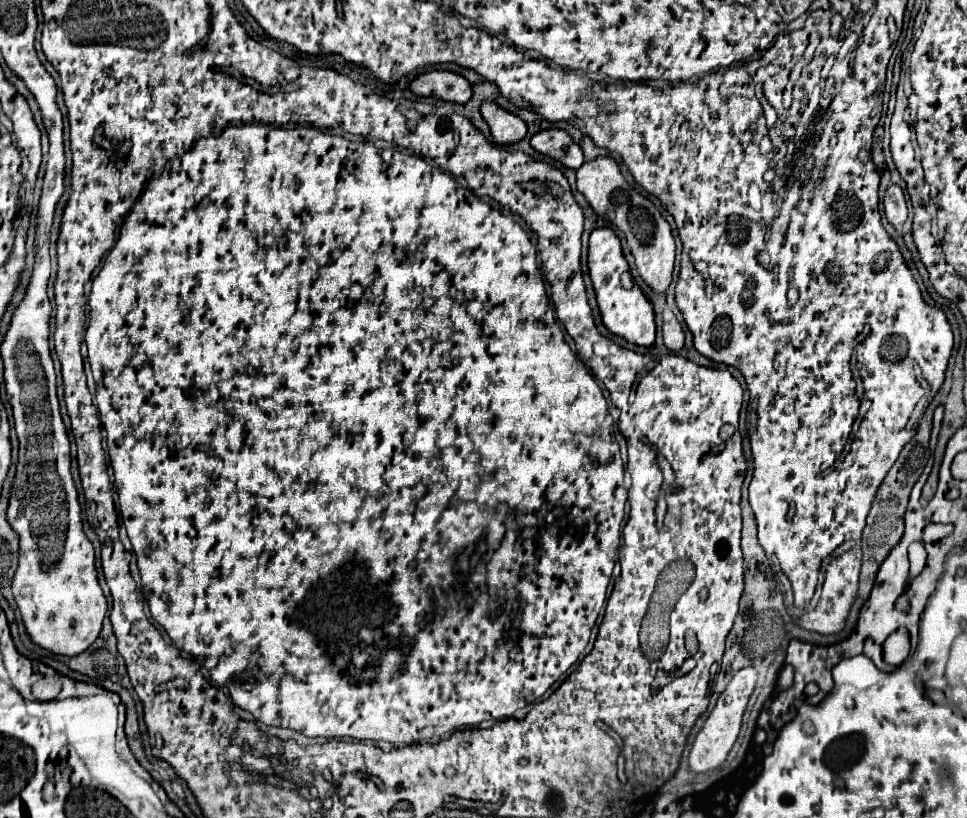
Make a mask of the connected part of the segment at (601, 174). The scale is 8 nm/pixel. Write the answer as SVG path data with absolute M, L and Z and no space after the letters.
M598 156L594 160L584 162L576 170L576 178L578 190L586 196L592 210L598 216L610 216L610 220L626 234L626 240L636 258L636 268L644 282L654 292L666 292L666 288L672 282L674 268L674 236L670 224L664 220L658 208L624 180L624 176L618 170L618 164L610 156Z

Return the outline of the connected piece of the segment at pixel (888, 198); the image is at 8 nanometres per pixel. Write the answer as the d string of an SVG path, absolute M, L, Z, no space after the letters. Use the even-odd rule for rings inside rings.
M890 184L884 196L884 212L886 212L886 220L898 228L906 222L908 216L908 208L906 208L906 200L904 200L904 192L900 186Z

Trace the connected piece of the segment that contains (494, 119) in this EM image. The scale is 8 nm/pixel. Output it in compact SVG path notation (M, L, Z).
M494 100L482 102L480 112L498 144L514 144L526 136L526 122L500 108Z

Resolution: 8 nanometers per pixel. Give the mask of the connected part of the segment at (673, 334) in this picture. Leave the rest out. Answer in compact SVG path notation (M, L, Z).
M676 320L666 322L662 330L664 330L664 344L666 344L666 348L678 352L684 346L684 332L682 332L680 322L676 322Z

